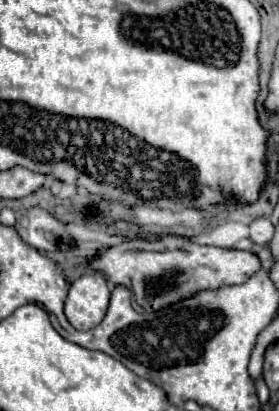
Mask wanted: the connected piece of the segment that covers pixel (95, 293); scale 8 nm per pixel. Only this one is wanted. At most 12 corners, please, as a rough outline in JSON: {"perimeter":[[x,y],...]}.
{"perimeter":[[100,273],[70,285],[66,317],[78,331],[96,327],[110,287]]}

